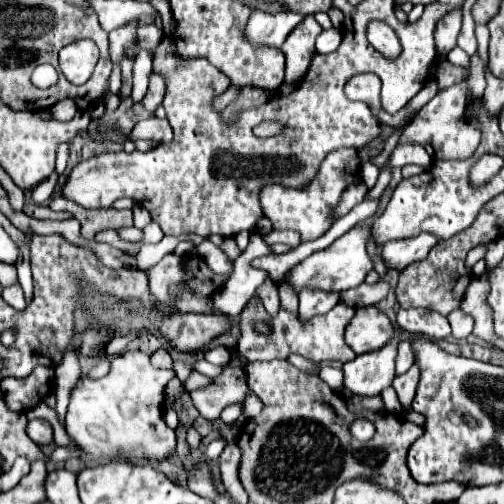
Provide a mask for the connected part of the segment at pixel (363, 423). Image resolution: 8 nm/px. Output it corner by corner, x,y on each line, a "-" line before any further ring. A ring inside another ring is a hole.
356,419
350,425
350,429
352,429
352,435
356,439
360,439
360,441
368,441
368,437
372,437
372,433
374,433
374,425
370,421
366,421
366,419

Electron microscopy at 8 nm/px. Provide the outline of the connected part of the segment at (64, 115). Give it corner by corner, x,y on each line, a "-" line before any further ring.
70,98
60,100
50,108
51,115
56,120
68,122
73,119
78,111
75,101

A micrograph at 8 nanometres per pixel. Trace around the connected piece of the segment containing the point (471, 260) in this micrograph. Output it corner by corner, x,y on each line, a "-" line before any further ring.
480,244
468,252
466,258
466,265
468,268
472,269
474,264
479,261
480,259
484,258
485,253
487,250
486,244

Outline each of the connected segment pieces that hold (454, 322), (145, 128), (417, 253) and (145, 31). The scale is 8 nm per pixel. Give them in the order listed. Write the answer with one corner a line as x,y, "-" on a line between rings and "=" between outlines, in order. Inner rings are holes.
462,309
452,311
448,315
448,321
450,321
450,327
452,327
452,337
464,339
464,337
468,337
472,333
472,319
=
150,117
144,121
138,121
134,125
134,129
128,133
130,141
136,139
148,139
152,143
168,143
172,141
172,127
168,125
166,119
158,119
158,117
=
420,233
420,237
412,237
412,239
390,241
388,245
382,247
384,265
388,267
388,271
392,269
402,271
410,263
422,261
432,249
432,245
436,245
436,237
432,237
430,233
=
152,23
152,25
140,25
138,27
138,47
144,51
154,51
156,45
162,39
162,31

